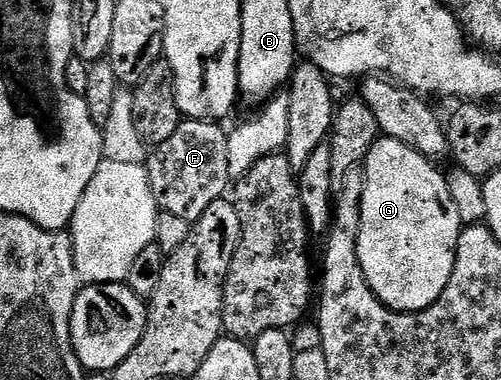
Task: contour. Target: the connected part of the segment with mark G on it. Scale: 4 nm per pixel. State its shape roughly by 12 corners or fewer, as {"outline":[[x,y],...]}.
{"outline":[[366,156],[358,258],[397,313],[448,287],[464,223],[439,166]]}

